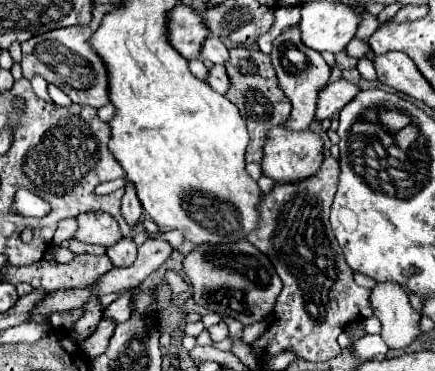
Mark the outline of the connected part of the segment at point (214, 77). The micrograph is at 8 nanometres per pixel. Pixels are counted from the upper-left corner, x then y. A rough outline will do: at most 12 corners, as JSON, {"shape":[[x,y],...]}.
{"shape":[[214,66],[208,74],[208,86],[226,94],[230,78],[226,68]]}

